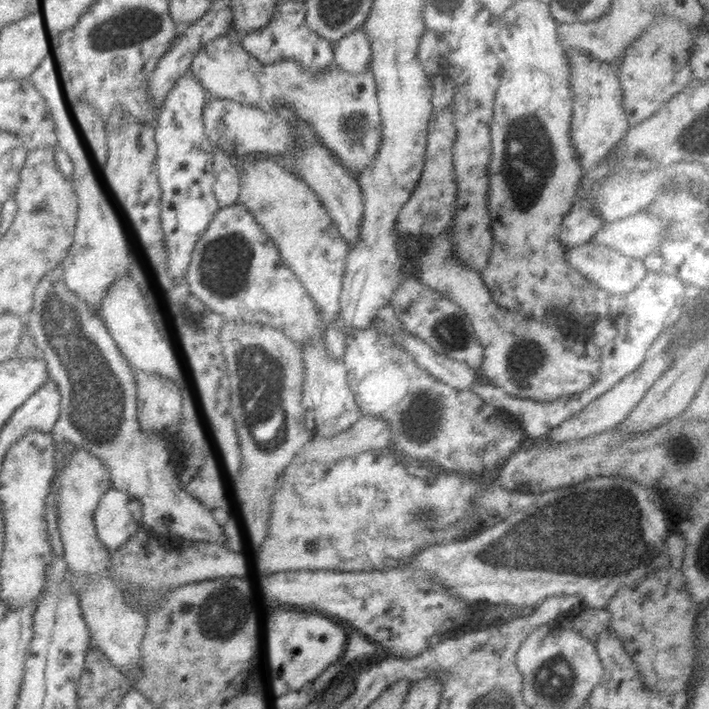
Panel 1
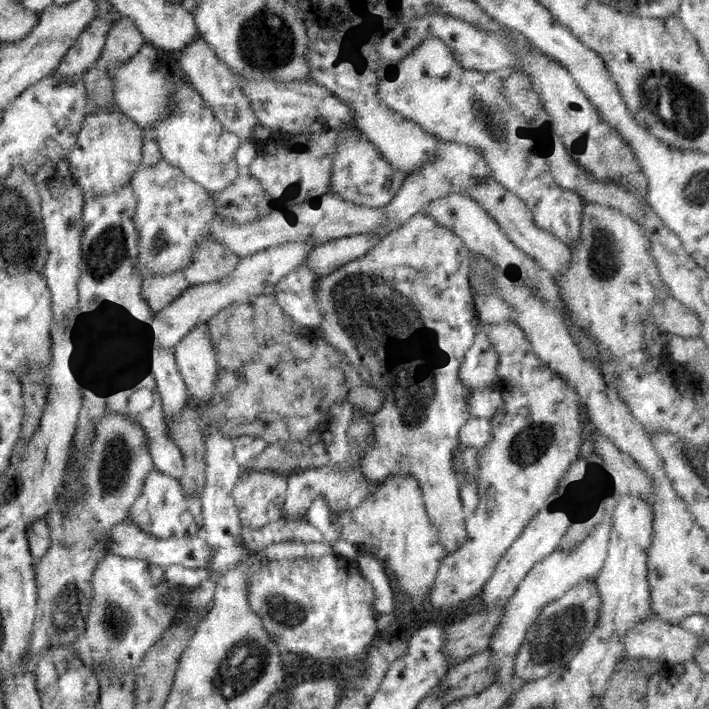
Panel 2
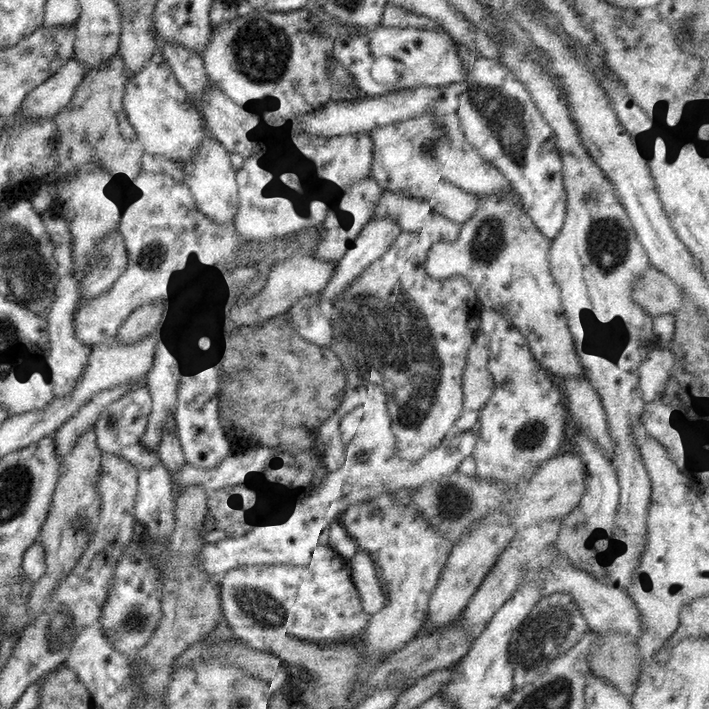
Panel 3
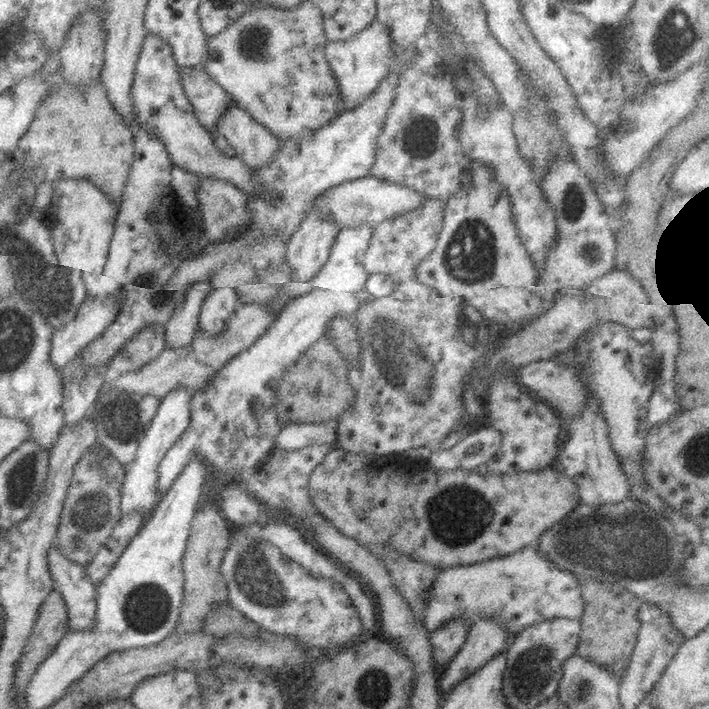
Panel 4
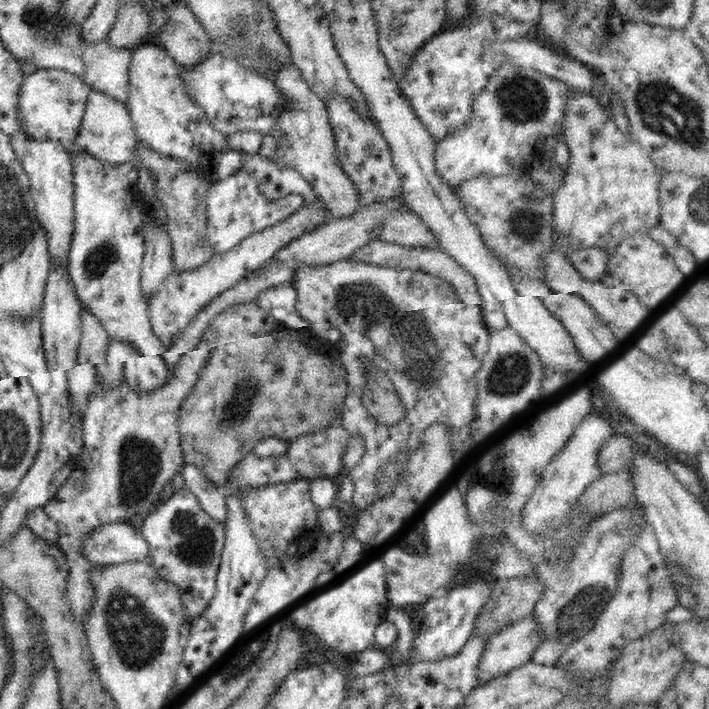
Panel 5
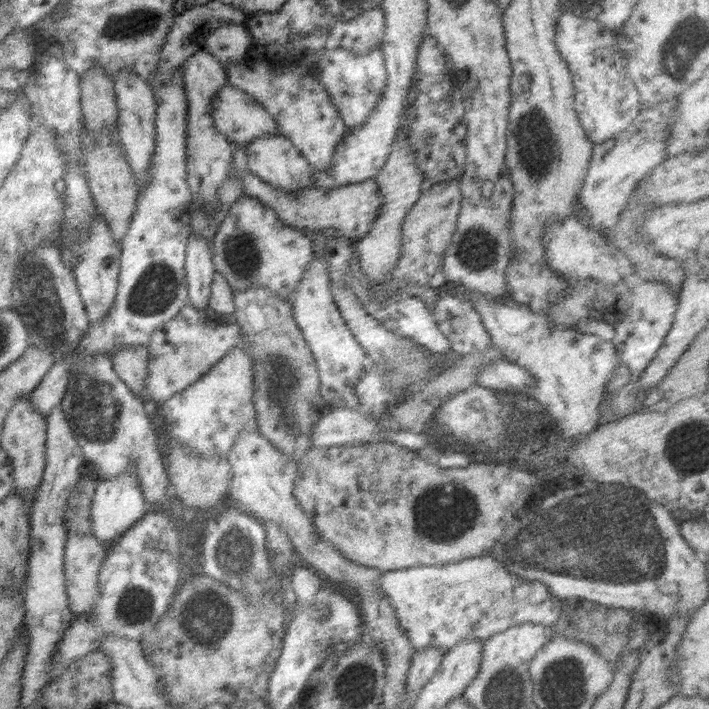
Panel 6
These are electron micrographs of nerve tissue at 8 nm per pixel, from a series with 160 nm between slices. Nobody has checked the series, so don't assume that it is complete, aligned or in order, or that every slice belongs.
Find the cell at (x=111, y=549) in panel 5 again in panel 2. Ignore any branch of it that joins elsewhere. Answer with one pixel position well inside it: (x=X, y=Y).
(x=126, y=540)

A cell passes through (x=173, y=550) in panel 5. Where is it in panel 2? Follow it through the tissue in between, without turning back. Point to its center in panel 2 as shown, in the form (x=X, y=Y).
(x=162, y=509)

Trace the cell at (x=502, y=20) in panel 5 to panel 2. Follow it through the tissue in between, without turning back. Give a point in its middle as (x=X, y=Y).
(x=430, y=86)

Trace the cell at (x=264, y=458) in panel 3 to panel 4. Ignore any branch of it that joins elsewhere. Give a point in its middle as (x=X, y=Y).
(x=294, y=437)

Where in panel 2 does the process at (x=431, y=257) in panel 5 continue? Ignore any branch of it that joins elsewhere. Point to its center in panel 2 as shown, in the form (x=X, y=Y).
(x=325, y=258)

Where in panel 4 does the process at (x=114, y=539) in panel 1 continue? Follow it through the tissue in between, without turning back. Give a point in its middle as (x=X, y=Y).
(x=140, y=494)

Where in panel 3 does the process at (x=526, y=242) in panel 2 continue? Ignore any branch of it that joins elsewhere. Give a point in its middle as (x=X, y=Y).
(x=416, y=159)

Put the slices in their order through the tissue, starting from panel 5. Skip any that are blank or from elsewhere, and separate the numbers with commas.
5, 2, 3, 4, 6, 1

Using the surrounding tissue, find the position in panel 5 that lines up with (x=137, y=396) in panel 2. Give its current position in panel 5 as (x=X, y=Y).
(x=151, y=402)

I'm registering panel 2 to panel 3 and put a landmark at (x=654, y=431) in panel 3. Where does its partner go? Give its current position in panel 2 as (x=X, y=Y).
(x=651, y=442)

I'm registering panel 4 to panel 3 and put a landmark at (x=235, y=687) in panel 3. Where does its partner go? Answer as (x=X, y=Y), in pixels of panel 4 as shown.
(x=250, y=677)

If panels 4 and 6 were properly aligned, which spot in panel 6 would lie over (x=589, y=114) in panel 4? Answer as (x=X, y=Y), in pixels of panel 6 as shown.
(x=601, y=115)

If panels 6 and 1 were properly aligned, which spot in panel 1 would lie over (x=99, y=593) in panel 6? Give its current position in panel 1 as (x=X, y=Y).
(x=112, y=589)

